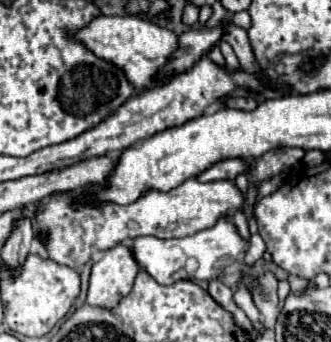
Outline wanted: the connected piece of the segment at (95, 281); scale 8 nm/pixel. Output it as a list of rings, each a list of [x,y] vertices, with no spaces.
[[[117,244],[105,252],[91,268],[87,304],[113,308],[133,288],[133,280],[139,272],[133,250],[127,244]]]

